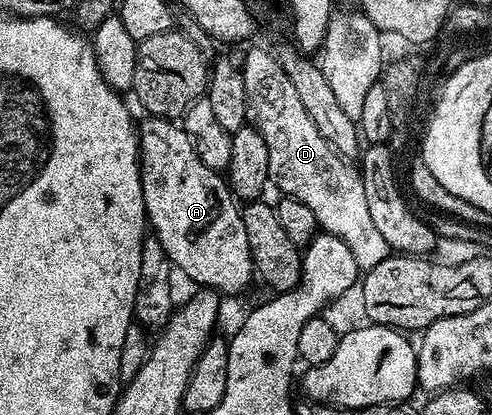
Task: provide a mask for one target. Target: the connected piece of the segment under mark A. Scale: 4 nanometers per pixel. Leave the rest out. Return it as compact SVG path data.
M147 116L145 120L138 125L138 151L146 218L154 236L160 239L171 264L197 286L211 288L224 295L238 293L245 288L246 291L251 286L251 279L254 279L254 261L251 259L240 205L230 191L227 178L219 170L208 168L200 155L196 155L194 140L181 124L165 117Z

